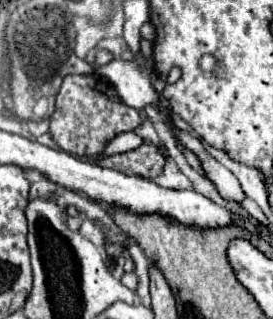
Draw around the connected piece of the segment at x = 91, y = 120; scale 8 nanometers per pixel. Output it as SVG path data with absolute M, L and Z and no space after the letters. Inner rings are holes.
M68 75L56 97L56 109L50 117L50 133L54 141L70 155L100 155L106 141L122 131L140 125L136 109L126 107L114 95L114 87L98 75Z

